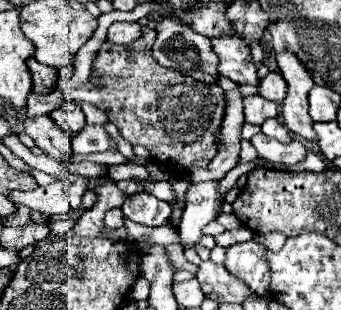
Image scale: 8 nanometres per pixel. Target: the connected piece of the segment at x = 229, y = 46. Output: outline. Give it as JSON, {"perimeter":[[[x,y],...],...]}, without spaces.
{"perimeter":[[[238,36],[210,40],[214,52],[220,56],[220,74],[236,84],[258,86],[258,72],[250,48]]]}

